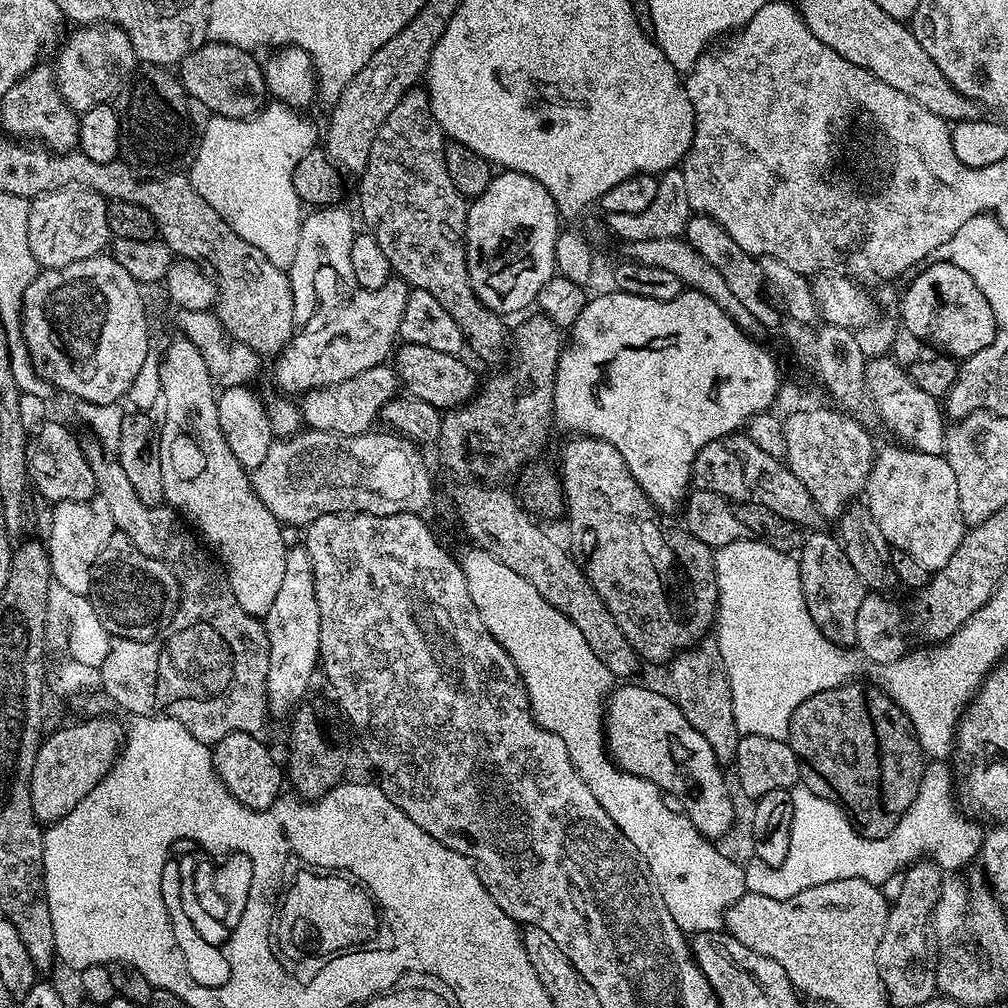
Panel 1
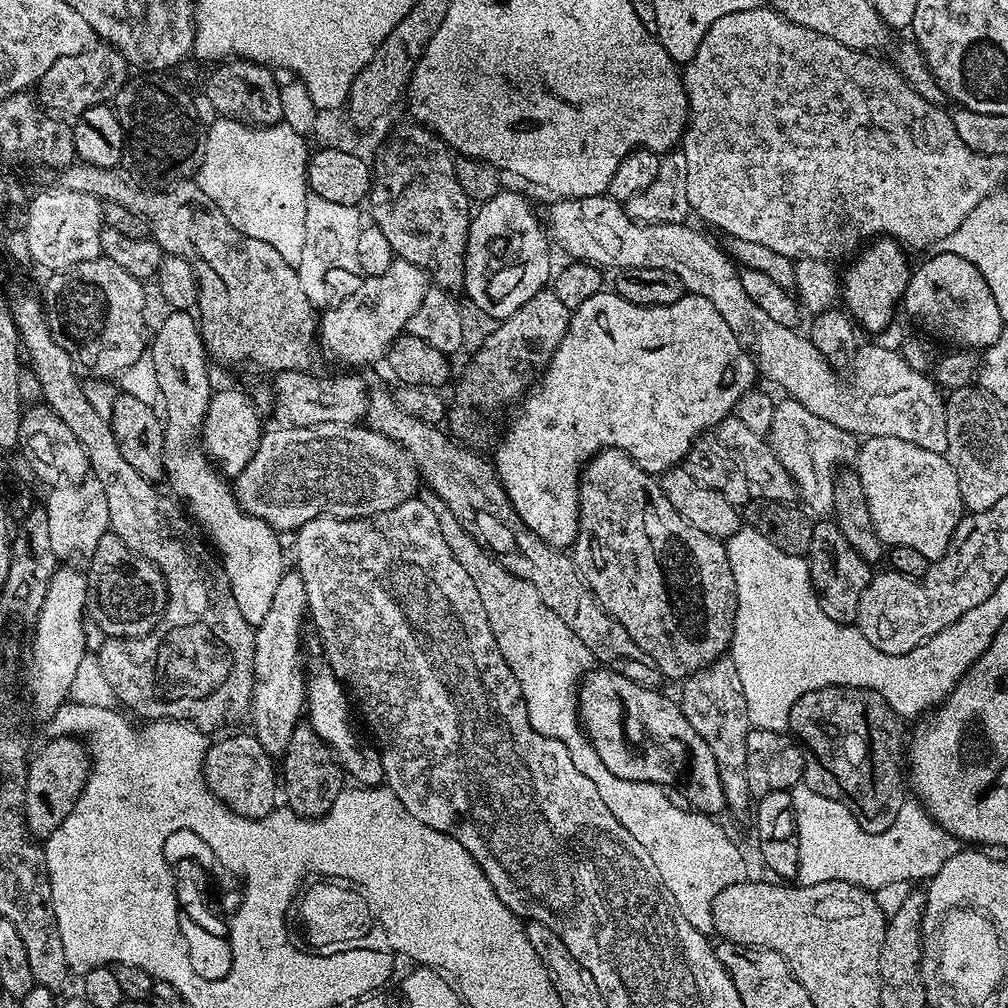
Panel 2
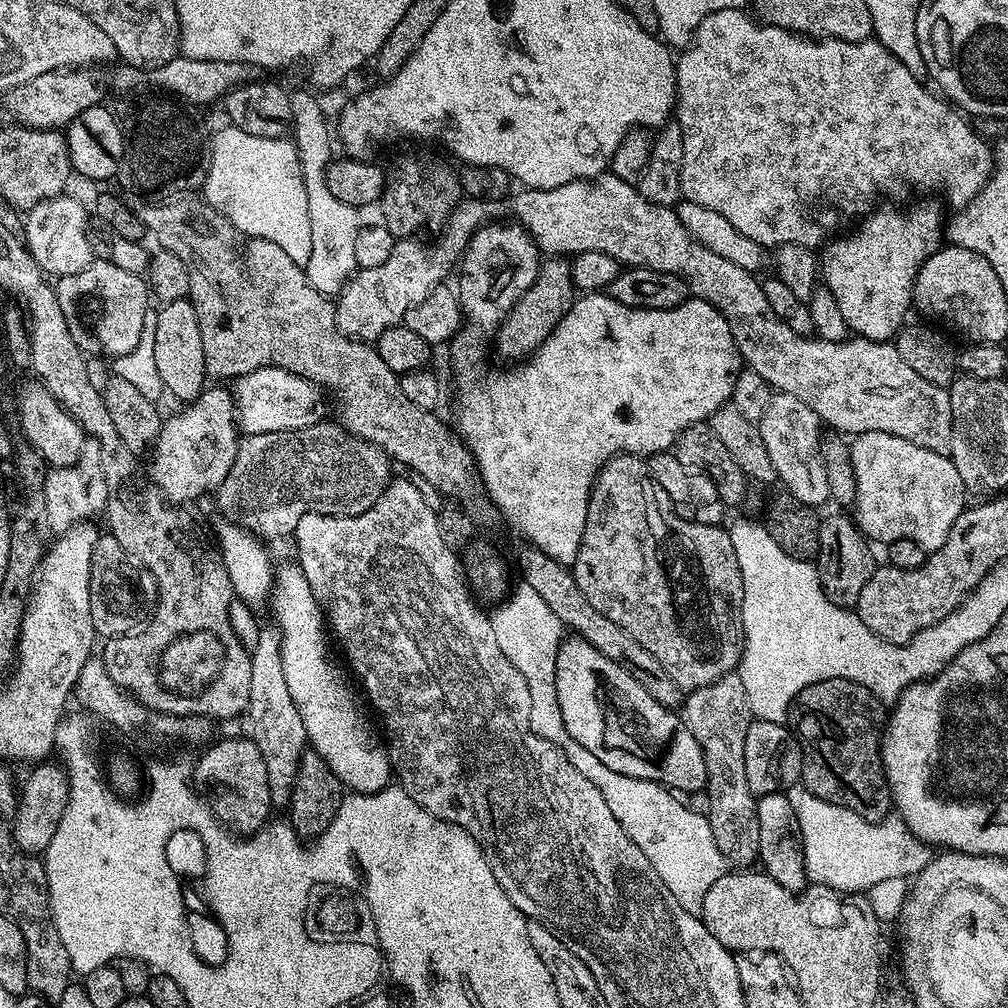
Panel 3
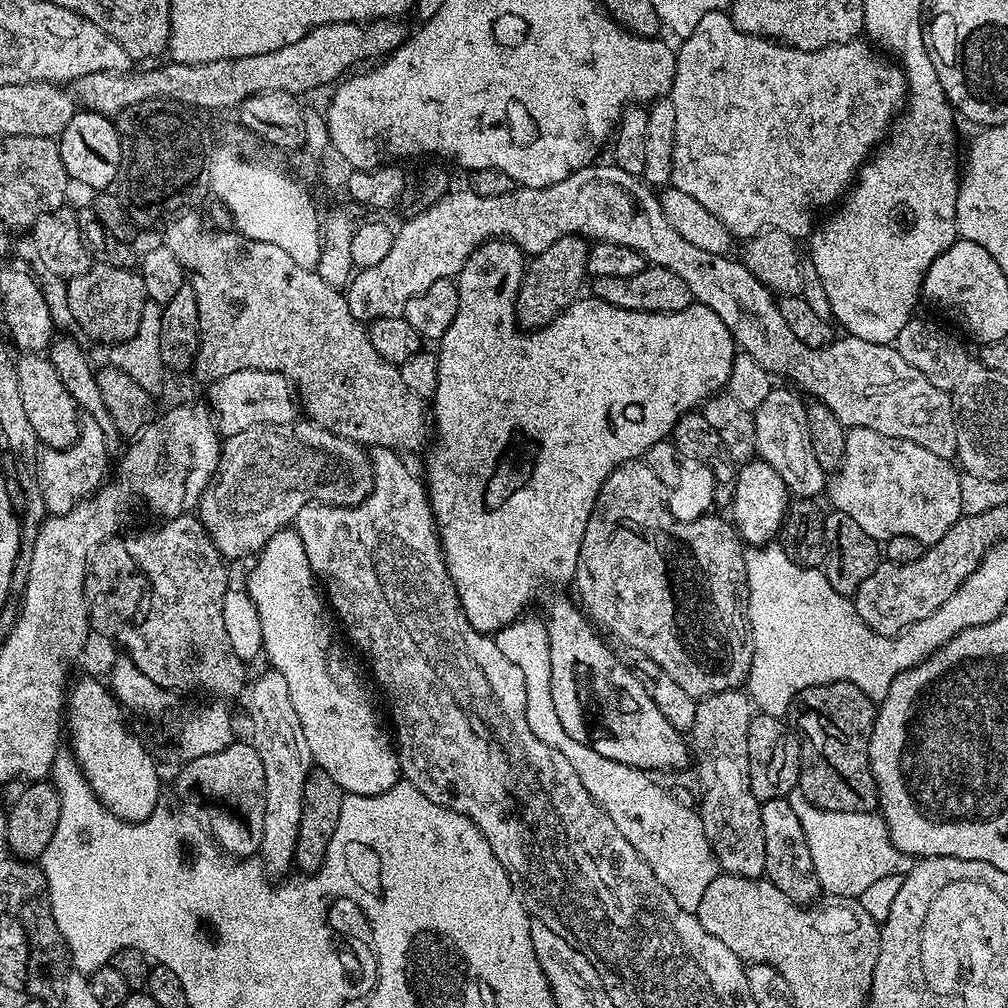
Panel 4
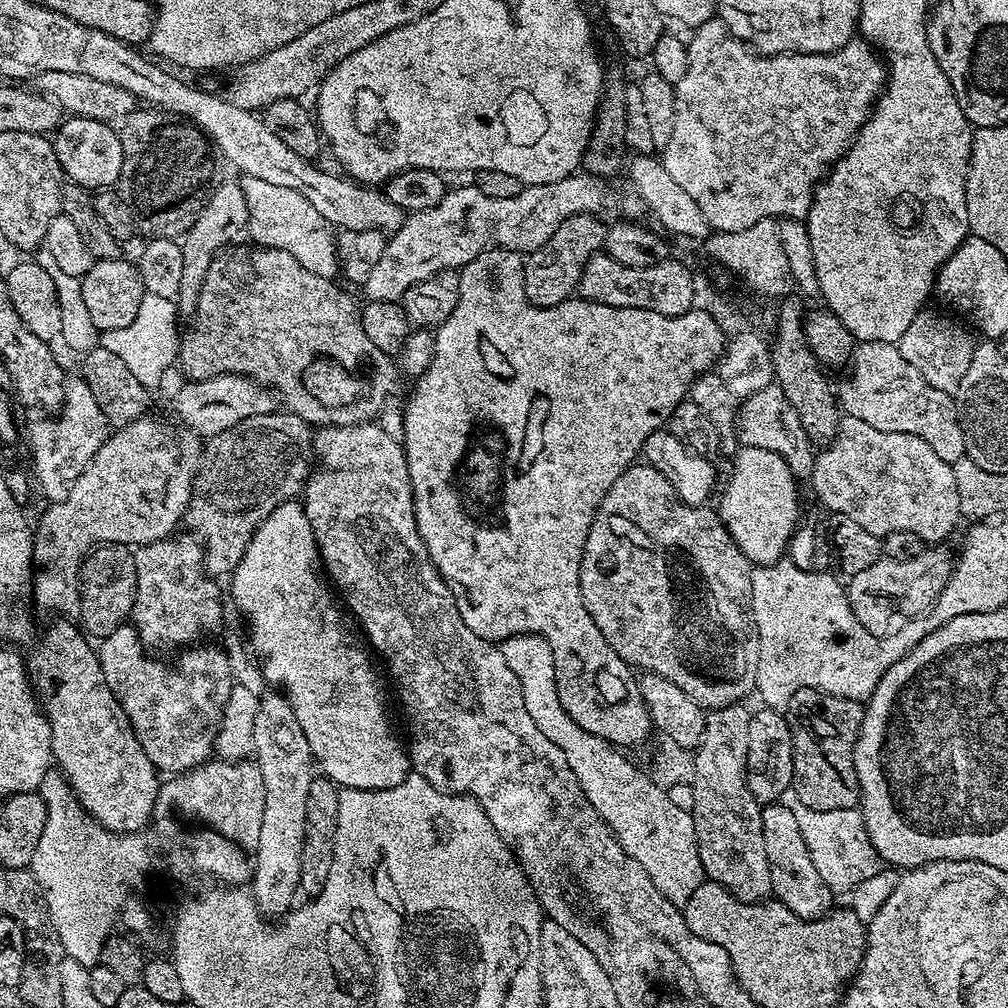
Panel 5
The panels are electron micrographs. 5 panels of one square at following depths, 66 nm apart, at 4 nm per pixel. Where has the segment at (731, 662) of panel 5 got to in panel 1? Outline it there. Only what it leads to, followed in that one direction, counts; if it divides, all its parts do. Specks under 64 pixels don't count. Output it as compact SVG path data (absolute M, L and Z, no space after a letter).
M587 434L577 435L575 438L569 440L572 441L564 448L564 461L560 464L558 475L562 481L566 516L568 512L568 532L576 539L576 548L574 547L575 555L583 567L584 575L587 576L589 582L594 586L596 593L602 598L606 610L610 610L610 614L614 614L614 622L618 622L622 634L626 634L626 638L632 644L632 649L636 651L641 661L648 662L648 660L653 660L656 664L667 665L676 653L683 652L685 648L695 648L701 640L705 639L713 631L716 619L717 598L716 558L713 549L704 545L687 530L679 528L679 532L676 528L667 528L666 525L660 524L659 518L661 519L661 517L658 515L656 505L653 504L649 496L642 490L642 486L638 486L634 474L630 474L630 470L622 458L622 454L614 446L610 446L610 442L598 440L595 436Z

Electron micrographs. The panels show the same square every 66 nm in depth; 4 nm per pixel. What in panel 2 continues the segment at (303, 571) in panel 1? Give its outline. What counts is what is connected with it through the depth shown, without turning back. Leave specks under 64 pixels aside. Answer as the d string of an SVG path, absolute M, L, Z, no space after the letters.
M285 571L274 593L273 605L256 628L251 731L262 742L262 750L273 758L283 757L294 728L306 712L306 672L300 669L300 619L305 619L307 606L306 586L300 573Z

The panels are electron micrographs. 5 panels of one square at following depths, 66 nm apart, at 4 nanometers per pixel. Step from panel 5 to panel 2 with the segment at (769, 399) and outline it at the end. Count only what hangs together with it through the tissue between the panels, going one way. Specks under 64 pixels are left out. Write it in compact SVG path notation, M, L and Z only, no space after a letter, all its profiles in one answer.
M784 398L774 410L774 422L767 439L778 462L786 466L786 474L790 474L790 478L796 483L799 499L804 499L803 507L817 517L827 517L834 506L836 474L856 459L857 437L834 426L834 422L826 422L826 418L818 418L818 414L810 414L810 410L806 410L806 406L798 401Z

